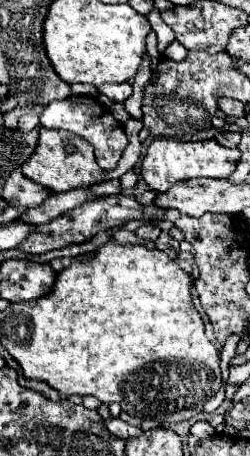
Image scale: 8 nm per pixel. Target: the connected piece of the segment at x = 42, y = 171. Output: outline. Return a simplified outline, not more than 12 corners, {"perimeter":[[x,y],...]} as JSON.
{"perimeter":[[39,130],[23,174],[53,192],[121,178],[141,158],[137,134],[113,172],[67,130]]}

